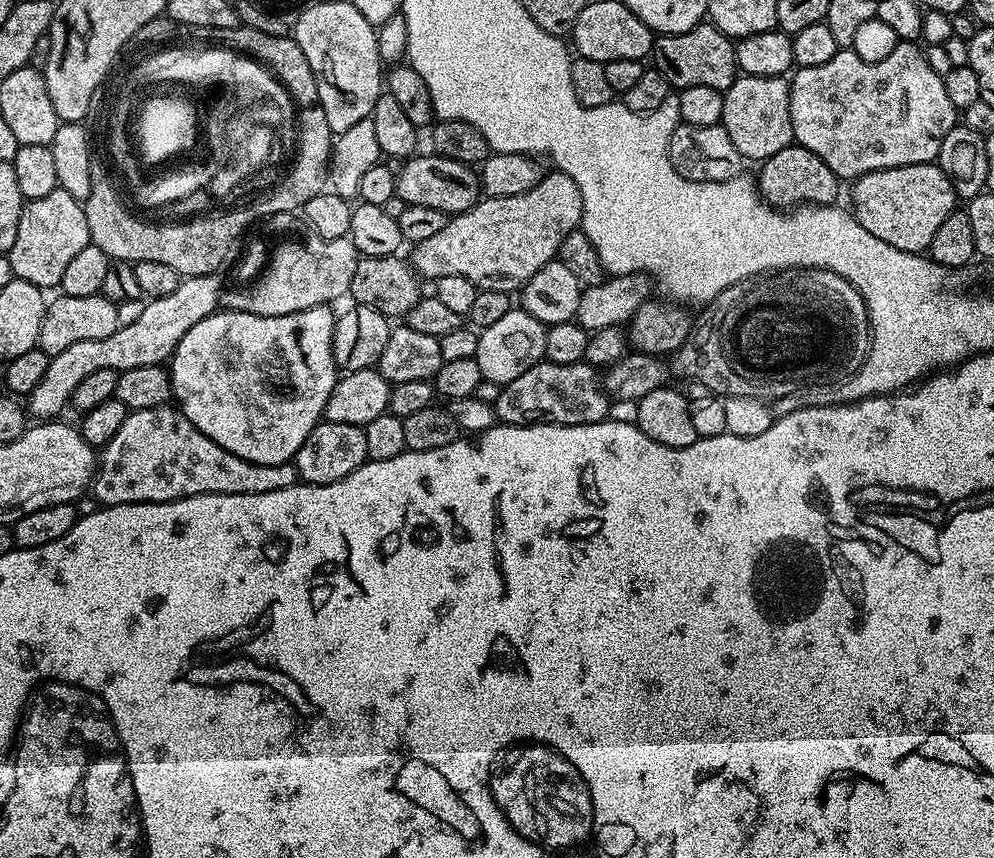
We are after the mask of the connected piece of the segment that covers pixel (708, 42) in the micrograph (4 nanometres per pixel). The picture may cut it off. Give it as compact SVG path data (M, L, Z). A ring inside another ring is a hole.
M701 22L688 32L657 35L652 41L650 60L656 63L653 64L655 71L660 72L676 90L690 86L714 86L714 90L725 93L738 75L733 41L708 22Z

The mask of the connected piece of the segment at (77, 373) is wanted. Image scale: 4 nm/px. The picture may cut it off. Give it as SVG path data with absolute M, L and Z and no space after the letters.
M215 275L190 276L181 279L180 285L166 297L149 299L145 303L142 315L134 322L122 324L110 338L94 338L90 342L77 342L75 346L66 346L62 354L51 357L46 366L46 374L42 374L42 382L34 386L27 397L26 408L33 417L48 422L64 407L69 407L74 390L78 390L78 382L82 378L90 378L94 370L114 370L117 374L134 370L134 366L163 365L172 355L172 351L182 342L182 338L202 318L212 315L222 304L222 287Z

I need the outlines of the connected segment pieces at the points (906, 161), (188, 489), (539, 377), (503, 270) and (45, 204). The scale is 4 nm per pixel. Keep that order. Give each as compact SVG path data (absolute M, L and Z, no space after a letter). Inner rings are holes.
M900 42L892 54L873 64L862 62L851 50L838 50L834 58L822 62L822 66L796 68L796 77L791 77L788 89L795 143L818 154L818 158L822 158L832 173L844 182L887 168L933 163L940 152L942 138L957 127L958 109L946 95L944 77L930 70L923 51L916 47L912 42Z
M165 406L129 411L118 434L99 453L90 492L104 506L165 504L202 494L266 494L297 483L295 463L255 464L238 458L202 434L183 412Z
M545 359L530 366L526 374L518 374L499 389L494 399L497 421L502 424L596 424L608 415L606 395L597 369L583 362L555 364Z
M559 170L541 175L538 186L514 198L481 199L468 212L455 213L442 234L426 238L411 249L410 263L425 281L435 282L449 274L470 278L477 290L498 290L509 294L524 284L542 266L557 259L562 238L580 228L582 194L575 182Z
M56 187L46 198L34 198L27 201L22 210L22 218L18 218L18 234L14 237L14 246L7 252L15 279L25 280L41 290L55 289L62 282L62 274L66 265L90 243L90 230L86 222L84 205L81 201L70 198L66 190Z

